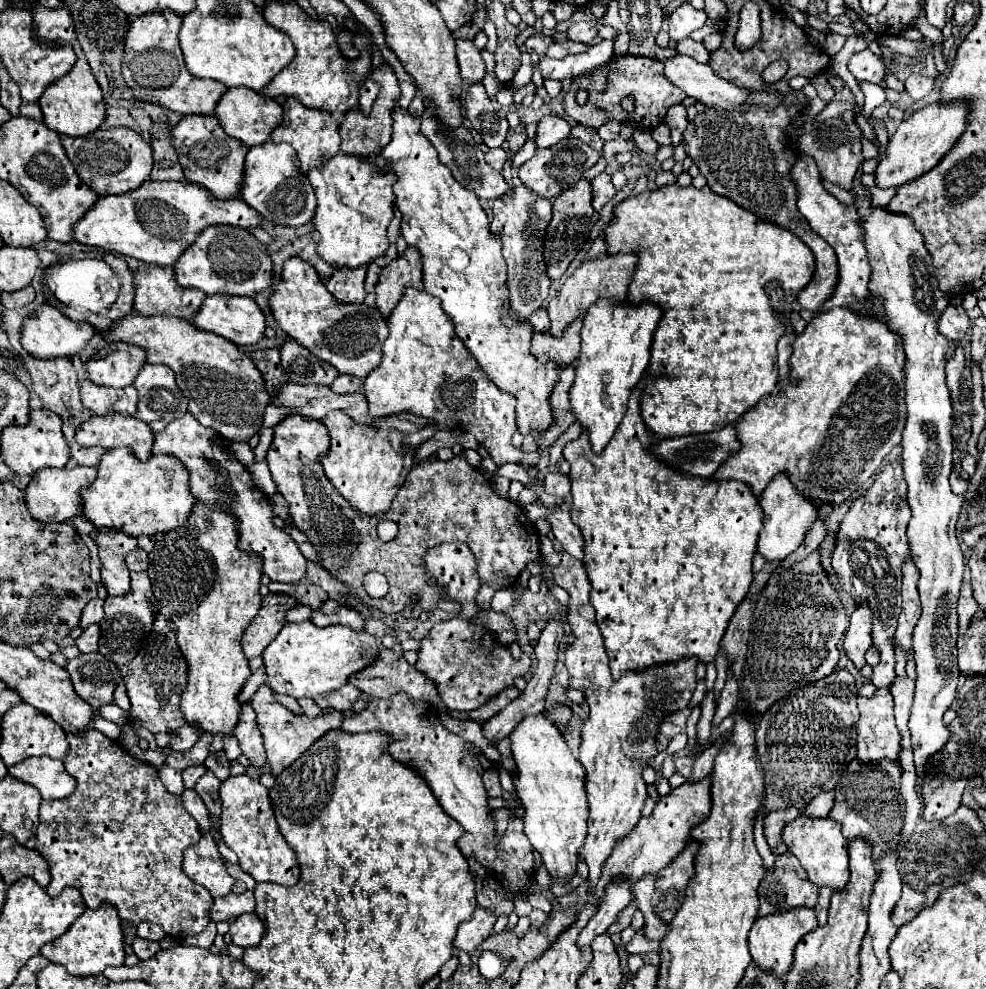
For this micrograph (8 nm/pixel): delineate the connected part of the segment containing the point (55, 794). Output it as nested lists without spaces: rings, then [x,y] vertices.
[[[29,757],[19,765],[7,769],[17,781],[37,787],[43,799],[65,799],[69,797],[77,783],[69,779],[69,773],[63,767],[63,761],[49,757]]]

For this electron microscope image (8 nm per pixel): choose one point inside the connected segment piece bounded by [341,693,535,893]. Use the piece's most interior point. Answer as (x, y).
(450, 765)

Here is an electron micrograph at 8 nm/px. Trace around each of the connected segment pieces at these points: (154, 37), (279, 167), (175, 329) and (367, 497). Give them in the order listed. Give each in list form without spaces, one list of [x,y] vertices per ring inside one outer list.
[[[173,11],[145,13],[137,17],[129,25],[125,37],[125,55],[121,63],[123,79],[131,87],[133,97],[137,101],[157,103],[181,115],[189,115],[189,113],[209,115],[215,111],[215,105],[219,103],[221,95],[227,89],[223,83],[217,83],[213,79],[197,79],[187,71],[177,41],[179,27],[181,27],[181,17]]]
[[[273,141],[261,147],[251,147],[245,157],[245,173],[241,183],[241,199],[261,217],[275,225],[305,225],[313,219],[317,199],[307,175],[297,171],[297,155],[289,143],[275,145]]]
[[[125,315],[103,333],[109,343],[137,345],[147,353],[147,363],[163,363],[173,369],[177,387],[189,401],[189,413],[205,427],[217,429],[227,441],[249,441],[261,429],[263,409],[269,403],[263,377],[255,363],[227,339],[197,329],[191,321],[157,315]]]
[[[333,411],[325,415],[323,425],[329,431],[331,447],[329,451],[319,457],[323,471],[331,485],[337,489],[337,493],[351,503],[361,515],[375,517],[379,513],[385,513],[397,495],[399,487],[405,483],[405,475],[413,467],[413,455],[415,451],[401,451],[401,431],[385,431],[385,429],[371,429],[365,427],[359,441],[359,427],[349,419],[347,415],[341,415],[341,411]]]

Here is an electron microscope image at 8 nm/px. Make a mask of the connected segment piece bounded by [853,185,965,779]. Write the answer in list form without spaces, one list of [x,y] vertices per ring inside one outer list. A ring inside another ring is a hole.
[[[855,187],[855,199],[859,207],[859,215],[865,219],[865,245],[867,245],[867,255],[869,263],[873,267],[873,277],[869,281],[869,289],[877,295],[883,297],[883,307],[887,311],[887,327],[897,333],[903,339],[903,349],[905,349],[905,403],[907,403],[907,421],[903,429],[903,471],[905,471],[905,481],[907,481],[907,501],[913,511],[913,517],[907,527],[907,537],[909,537],[909,547],[913,549],[913,559],[917,559],[917,569],[921,573],[919,577],[919,597],[921,597],[921,619],[915,625],[913,631],[913,651],[915,651],[915,661],[917,661],[917,679],[915,679],[915,699],[911,705],[911,715],[909,715],[909,733],[911,733],[911,747],[915,755],[915,767],[917,767],[917,777],[923,779],[929,771],[929,761],[931,757],[941,751],[951,733],[943,725],[943,715],[951,707],[957,695],[957,681],[959,681],[959,667],[957,667],[957,599],[959,599],[959,589],[963,581],[963,553],[957,541],[955,533],[955,523],[959,517],[959,509],[963,503],[963,495],[955,495],[949,487],[949,473],[953,467],[953,435],[951,435],[951,423],[953,423],[953,405],[949,397],[949,389],[945,383],[945,353],[949,347],[949,341],[939,335],[937,331],[937,321],[943,315],[945,307],[951,303],[951,299],[937,287],[935,271],[933,271],[933,259],[929,251],[925,249],[925,243],[921,239],[921,233],[913,227],[913,221],[905,215],[893,215],[889,211],[883,211],[883,207],[875,209],[869,203],[867,189],[865,187]]]

